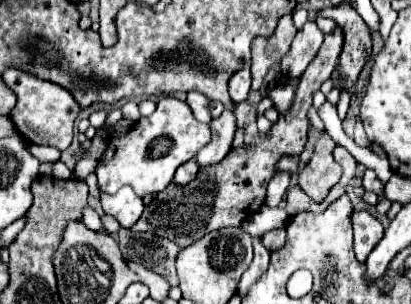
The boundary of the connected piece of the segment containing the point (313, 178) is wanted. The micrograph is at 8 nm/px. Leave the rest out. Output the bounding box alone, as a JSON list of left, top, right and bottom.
[299,134,341,202]

